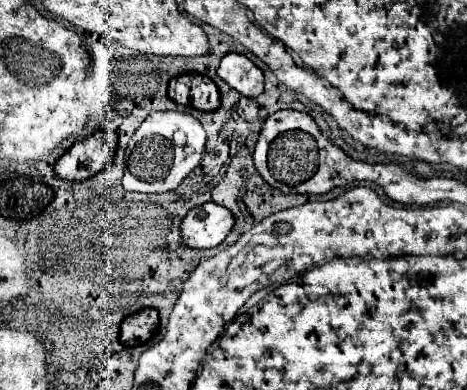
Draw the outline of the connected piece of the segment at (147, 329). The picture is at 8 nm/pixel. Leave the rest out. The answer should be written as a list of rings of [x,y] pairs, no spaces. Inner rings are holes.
[[[143,309],[143,311],[137,311],[137,313],[127,315],[123,319],[121,331],[119,331],[119,339],[127,347],[143,345],[155,335],[157,327],[159,327],[157,311],[155,309]]]

